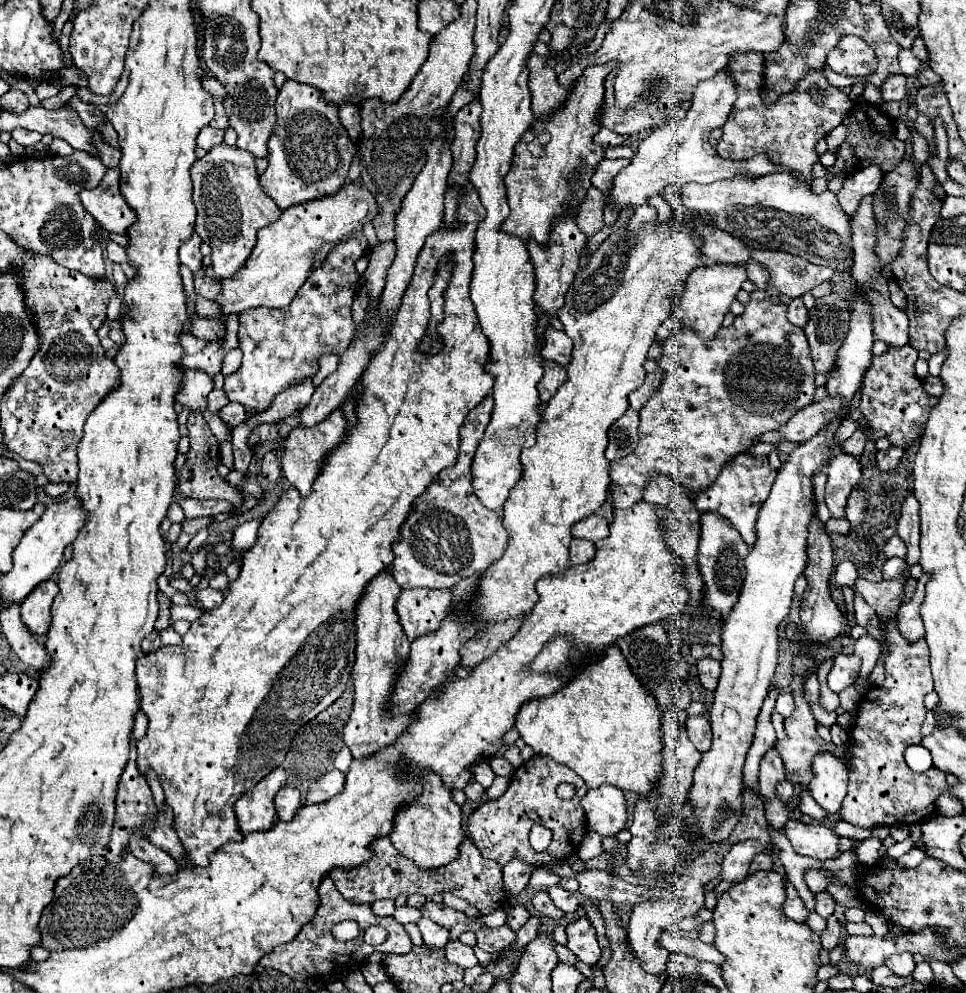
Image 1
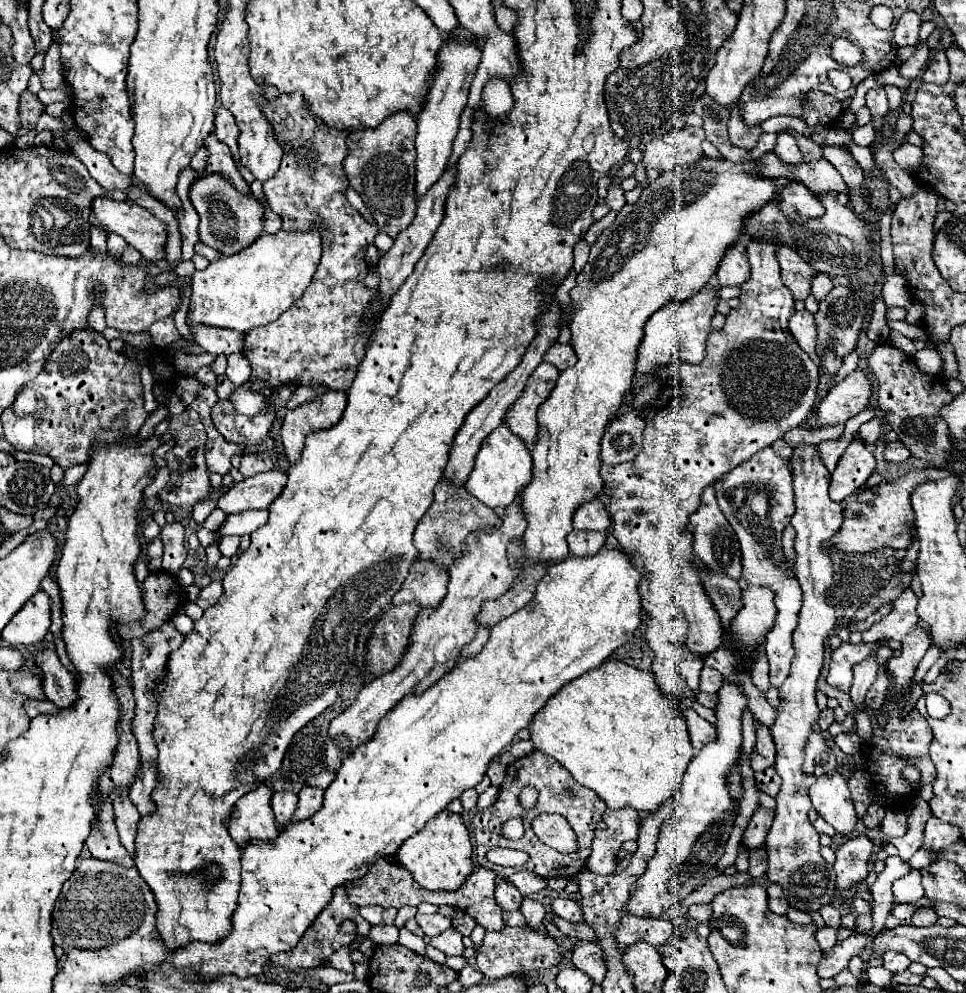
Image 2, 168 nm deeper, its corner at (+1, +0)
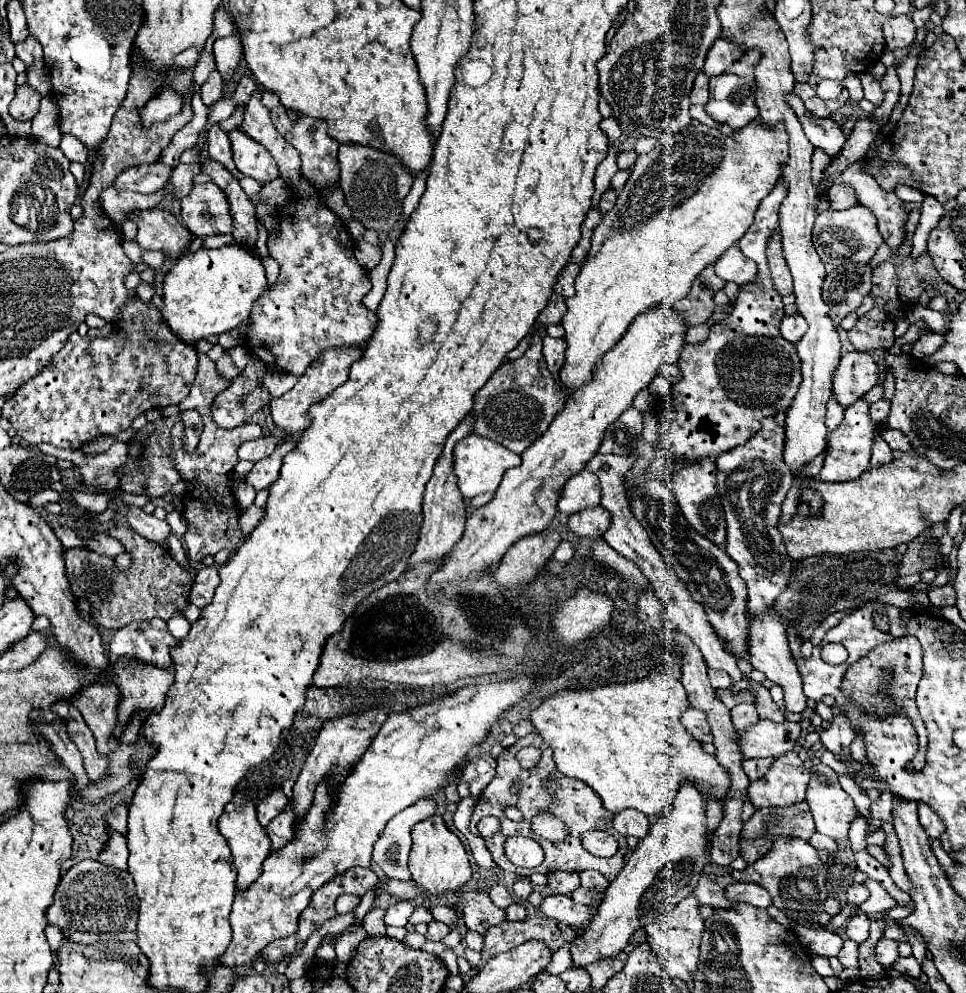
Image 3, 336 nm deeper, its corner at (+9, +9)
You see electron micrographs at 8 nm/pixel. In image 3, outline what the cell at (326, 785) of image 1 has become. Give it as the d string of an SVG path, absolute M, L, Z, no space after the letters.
M293 801L287 803L283 813L279 813L265 829L271 837L271 851L283 847L283 843L289 843L293 839L293 823L295 823L295 811Z

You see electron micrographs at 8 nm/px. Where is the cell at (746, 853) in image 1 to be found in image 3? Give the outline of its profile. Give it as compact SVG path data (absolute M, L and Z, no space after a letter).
M795 751L775 759L767 775L749 785L749 801L753 809L763 807L787 807L805 801L805 787L809 783L809 771Z

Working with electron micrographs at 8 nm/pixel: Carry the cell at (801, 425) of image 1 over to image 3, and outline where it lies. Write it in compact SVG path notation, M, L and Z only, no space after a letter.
M851 351L841 357L839 367L833 371L831 397L837 399L841 407L849 407L861 399L879 377L879 367L869 353Z

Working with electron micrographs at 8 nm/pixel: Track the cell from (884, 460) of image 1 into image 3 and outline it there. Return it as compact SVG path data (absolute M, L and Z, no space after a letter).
M885 429L885 431L881 433L881 437L887 441L887 445L889 445L893 451L909 451L909 449L911 449L907 437L905 437L901 431Z

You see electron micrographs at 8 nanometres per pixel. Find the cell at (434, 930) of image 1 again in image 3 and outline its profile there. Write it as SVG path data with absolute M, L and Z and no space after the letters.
M397 901L397 903L393 903L387 909L385 923L387 925L395 925L395 927L405 927L411 913L413 913L413 903L409 903L409 901Z

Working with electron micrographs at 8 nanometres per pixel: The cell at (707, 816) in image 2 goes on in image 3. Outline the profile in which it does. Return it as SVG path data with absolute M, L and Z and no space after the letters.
M685 781L683 787L679 787L669 811L653 821L647 837L639 841L621 873L609 883L593 923L571 947L573 965L585 967L589 961L593 963L601 957L615 957L619 951L623 951L635 929L655 921L663 911L691 895L703 873L709 851L705 809L705 795L701 795L695 783Z

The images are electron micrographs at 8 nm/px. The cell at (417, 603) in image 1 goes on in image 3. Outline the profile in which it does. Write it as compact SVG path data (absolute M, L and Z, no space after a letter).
M469 413L449 433L449 437L445 441L443 455L437 459L437 463L433 467L433 475L431 475L431 479L427 483L427 489L425 489L425 499L423 499L423 525L421 525L421 531L419 531L419 541L417 541L415 553L407 561L407 569L413 569L413 567L417 567L421 563L427 563L427 561L439 561L447 551L451 551L451 547L455 547L455 543L463 535L467 507L465 507L465 501L463 501L463 497L459 493L457 477L455 477L455 471L453 471L453 449L455 449L457 441L461 441L467 435L471 435L473 427L475 427L475 417Z

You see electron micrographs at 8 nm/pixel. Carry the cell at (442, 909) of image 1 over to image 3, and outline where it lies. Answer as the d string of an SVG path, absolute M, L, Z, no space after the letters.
M417 907L417 909L413 911L413 915L409 917L409 923L411 923L411 925L417 925L417 923L431 923L431 921L433 921L433 915L431 915L431 911L425 909L425 907Z

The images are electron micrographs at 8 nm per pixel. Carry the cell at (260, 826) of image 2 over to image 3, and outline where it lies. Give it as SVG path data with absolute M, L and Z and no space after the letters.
M235 793L219 819L219 831L227 839L227 845L233 853L233 863L237 867L237 887L247 889L259 877L261 863L269 855L269 847L271 847L271 839L269 839L265 827L261 827L259 819L257 819L255 803L247 795Z

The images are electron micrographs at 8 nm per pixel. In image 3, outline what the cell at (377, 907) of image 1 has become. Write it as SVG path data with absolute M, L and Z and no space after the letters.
M339 895L339 899L335 901L335 909L337 913L351 913L357 905L359 905L359 897L357 895Z

